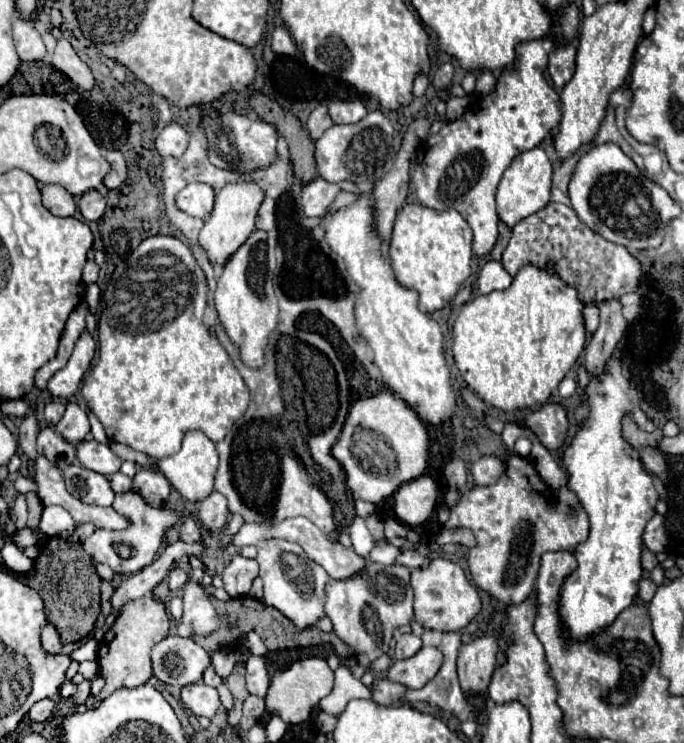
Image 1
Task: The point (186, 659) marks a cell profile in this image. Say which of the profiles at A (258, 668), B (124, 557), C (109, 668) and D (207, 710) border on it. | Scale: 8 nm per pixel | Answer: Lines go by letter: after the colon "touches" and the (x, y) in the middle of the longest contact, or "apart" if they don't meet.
A: apart
B: apart
C: touches (151, 651)
D: touches (189, 683)

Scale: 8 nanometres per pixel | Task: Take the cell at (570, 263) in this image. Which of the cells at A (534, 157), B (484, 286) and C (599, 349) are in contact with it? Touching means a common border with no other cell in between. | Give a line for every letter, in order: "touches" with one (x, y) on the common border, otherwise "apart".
A: touches (530, 215)
B: touches (506, 269)
C: touches (608, 299)

